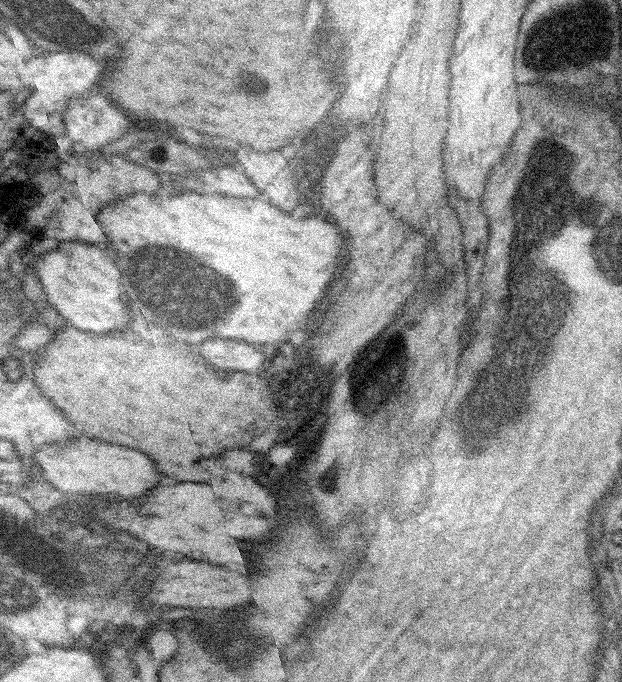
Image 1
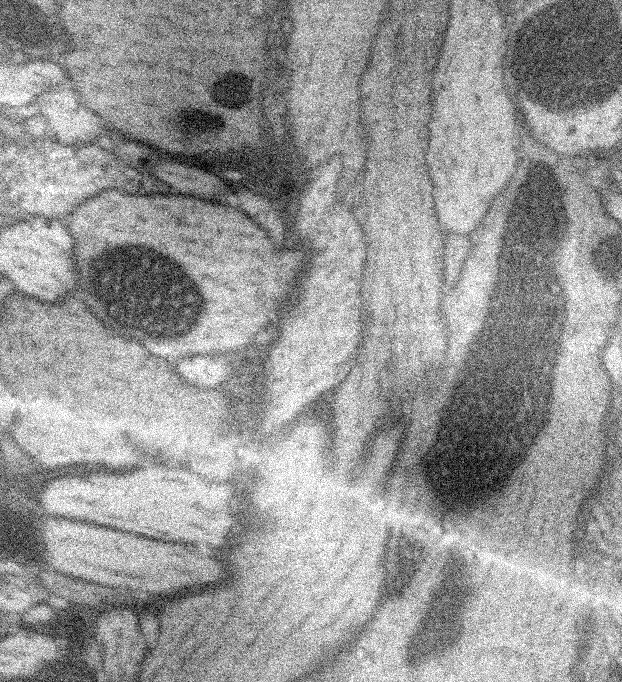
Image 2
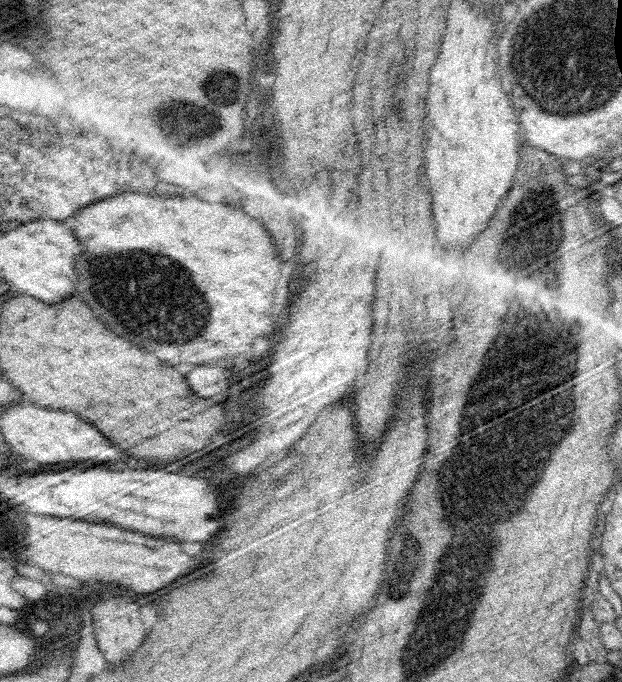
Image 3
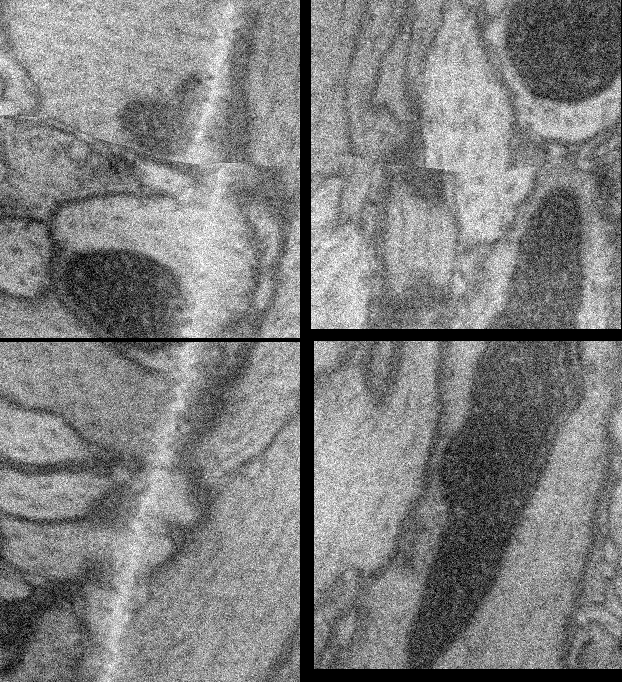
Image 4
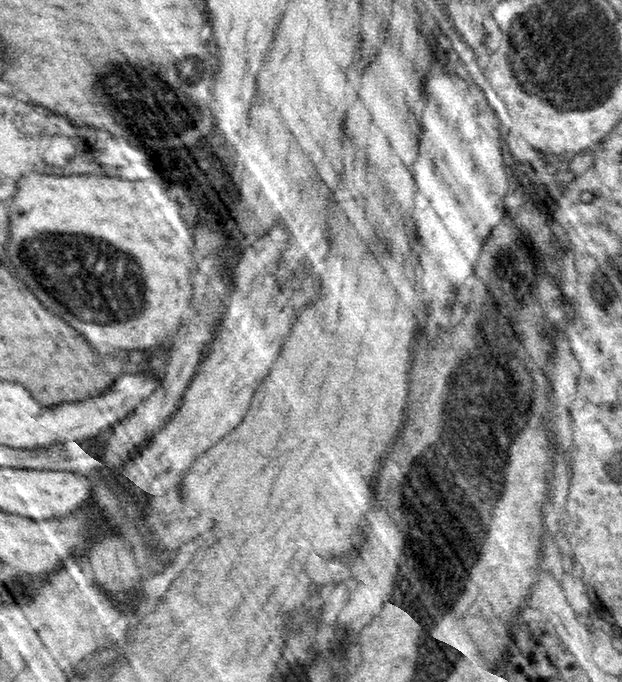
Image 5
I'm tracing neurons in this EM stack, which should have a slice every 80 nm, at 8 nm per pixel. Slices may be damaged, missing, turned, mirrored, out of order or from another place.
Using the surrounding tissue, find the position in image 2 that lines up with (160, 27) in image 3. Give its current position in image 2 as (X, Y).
(159, 28)

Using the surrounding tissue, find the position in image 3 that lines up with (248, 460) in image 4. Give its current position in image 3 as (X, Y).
(252, 471)

